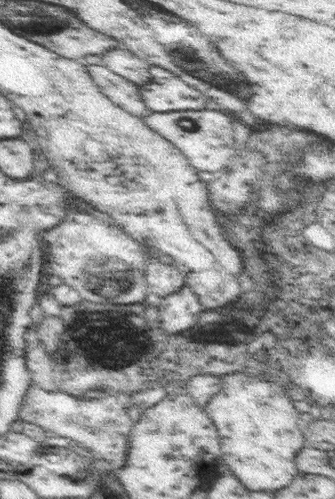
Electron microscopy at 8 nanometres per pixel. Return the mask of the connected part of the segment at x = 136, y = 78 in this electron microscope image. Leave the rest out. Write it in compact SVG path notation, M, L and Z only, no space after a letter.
M129 51L105 53L100 60L117 75L137 85L146 83L149 79L149 70L145 67L147 63Z

